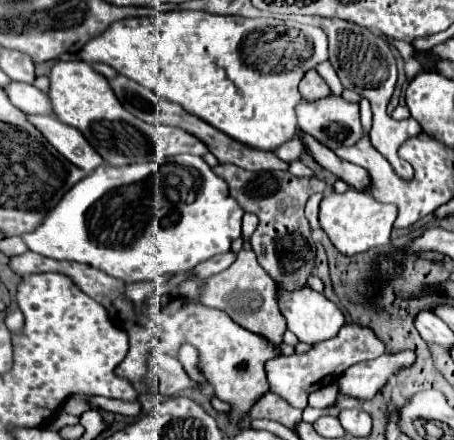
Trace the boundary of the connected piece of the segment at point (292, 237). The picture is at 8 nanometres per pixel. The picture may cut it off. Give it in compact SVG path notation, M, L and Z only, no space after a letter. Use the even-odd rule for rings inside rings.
M217 165L213 171L225 179L233 199L237 199L245 211L259 217L257 231L251 235L251 247L267 275L277 281L283 291L297 291L307 287L307 279L315 267L315 243L311 239L311 227L303 209L309 195L327 189L325 181L315 177L295 177L289 171L253 173L237 165Z

